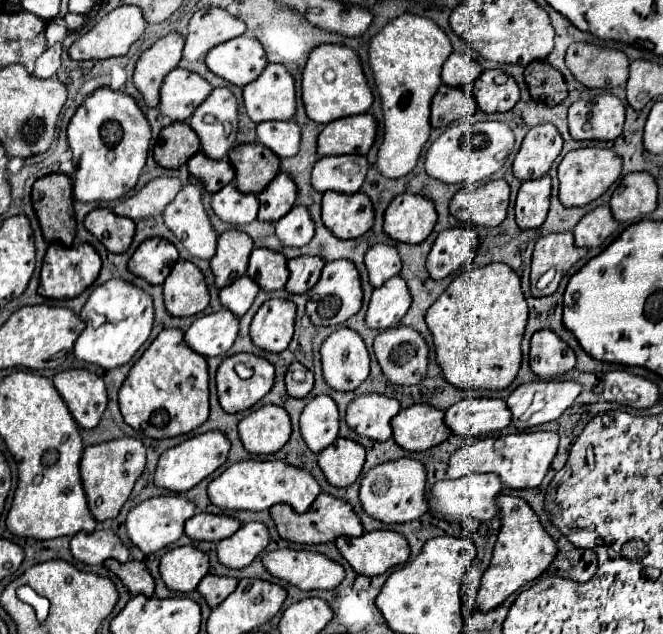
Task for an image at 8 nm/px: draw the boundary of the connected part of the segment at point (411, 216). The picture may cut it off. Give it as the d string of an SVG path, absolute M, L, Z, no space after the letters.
M414 194L396 196L384 212L384 234L396 242L420 244L436 224L436 210L428 198Z

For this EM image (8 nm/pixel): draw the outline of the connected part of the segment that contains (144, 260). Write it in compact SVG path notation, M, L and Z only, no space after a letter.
M150 238L136 248L128 262L128 270L148 284L162 284L176 260L178 250L168 240Z

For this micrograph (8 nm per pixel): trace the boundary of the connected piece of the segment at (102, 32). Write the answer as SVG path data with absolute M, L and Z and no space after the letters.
M120 4L116 10L106 14L90 32L82 34L70 46L68 52L74 60L104 60L104 58L112 58L112 56L124 56L128 52L128 48L144 34L144 30L146 30L146 22L144 22L142 10L138 6Z

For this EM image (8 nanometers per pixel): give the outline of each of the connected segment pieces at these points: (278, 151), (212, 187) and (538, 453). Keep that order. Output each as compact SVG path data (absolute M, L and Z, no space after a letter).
M294 120L262 122L256 126L256 142L270 148L278 158L288 158L298 152L300 128Z
M202 152L190 158L188 172L200 178L204 184L204 190L210 194L216 194L220 188L224 188L228 182L234 180L234 168L226 158L210 160L210 158L204 158Z
M520 432L503 438L479 439L474 444L468 444L456 450L450 458L448 478L464 478L474 472L492 472L496 474L506 488L522 490L522 488L536 488L542 478L546 476L550 462L558 448L558 436L554 432Z

